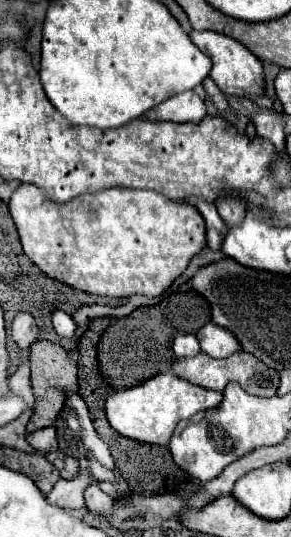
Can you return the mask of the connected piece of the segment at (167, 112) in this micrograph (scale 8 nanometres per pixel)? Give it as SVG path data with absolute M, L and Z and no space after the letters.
M187 90L183 94L163 100L163 104L151 108L143 114L145 120L169 120L169 122L199 122L207 114L203 100Z

